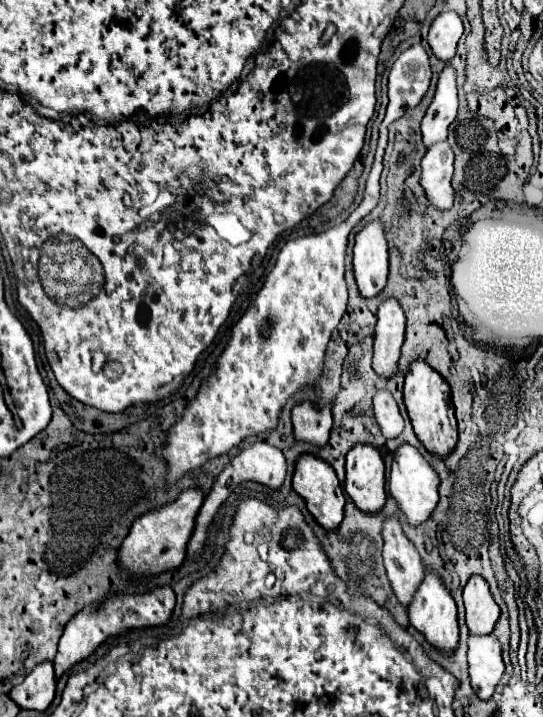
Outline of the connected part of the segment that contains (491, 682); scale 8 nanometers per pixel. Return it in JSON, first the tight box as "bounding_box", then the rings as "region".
{"bounding_box":[468,633,504,699],"region":[[[494,633],[468,637],[468,665],[472,689],[480,699],[490,699],[504,675],[502,645]]]}

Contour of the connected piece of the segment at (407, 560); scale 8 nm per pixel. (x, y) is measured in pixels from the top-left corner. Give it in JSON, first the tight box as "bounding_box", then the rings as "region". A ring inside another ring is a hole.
{"bounding_box":[382,517,424,605],"region":[[[386,517],[382,537],[384,537],[384,567],[388,579],[400,603],[408,605],[412,601],[416,585],[420,585],[420,579],[424,577],[422,559],[414,543],[402,531],[400,519]]]}

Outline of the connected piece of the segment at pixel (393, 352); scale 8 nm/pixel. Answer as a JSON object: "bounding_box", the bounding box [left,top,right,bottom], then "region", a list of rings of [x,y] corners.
{"bounding_box":[374,297,406,377],"region":[[[388,297],[378,307],[378,323],[374,333],[374,369],[380,377],[392,377],[398,371],[400,347],[404,343],[406,315],[402,305]]]}

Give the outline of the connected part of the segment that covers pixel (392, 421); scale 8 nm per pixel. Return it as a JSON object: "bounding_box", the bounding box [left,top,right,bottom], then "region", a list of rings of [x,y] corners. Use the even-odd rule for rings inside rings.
{"bounding_box":[374,389,404,439],"region":[[[380,389],[374,395],[374,415],[386,439],[394,439],[404,429],[404,419],[398,411],[398,405],[388,389]]]}

